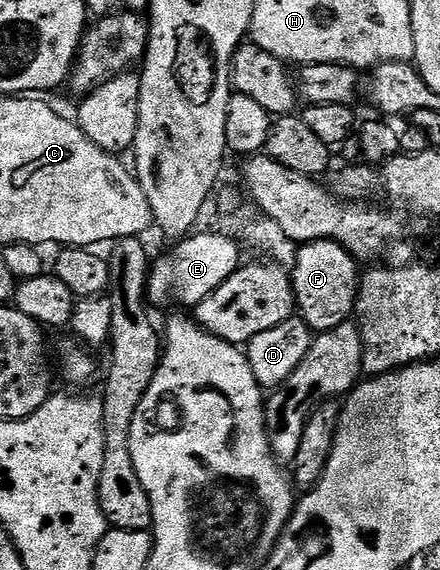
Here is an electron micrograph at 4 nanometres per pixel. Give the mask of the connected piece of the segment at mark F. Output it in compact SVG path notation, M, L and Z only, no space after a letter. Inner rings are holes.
M316 239L313 243L300 244L296 250L297 260L291 266L291 278L295 307L300 318L315 333L350 322L357 306L358 260L332 239Z

